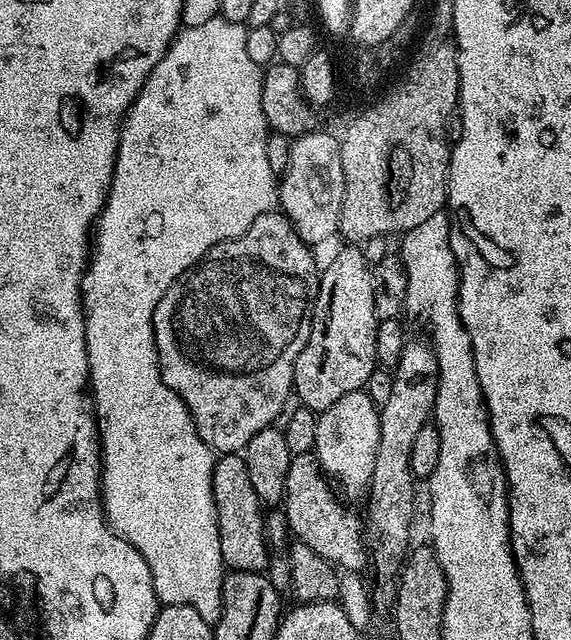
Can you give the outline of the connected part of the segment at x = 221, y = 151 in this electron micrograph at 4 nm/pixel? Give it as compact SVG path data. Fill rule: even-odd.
M217 16L206 20L206 24L189 26L181 29L172 40L167 52L158 60L158 64L150 72L148 79L142 84L138 96L132 101L128 113L124 115L120 127L120 144L116 153L116 171L108 189L108 199L100 210L100 216L94 223L94 249L90 254L87 271L82 287L84 303L84 339L86 340L86 356L88 357L88 380L90 393L94 403L94 413L98 419L98 437L102 451L102 473L100 475L100 496L104 515L115 534L121 534L130 545L138 548L150 564L150 572L154 576L154 592L157 603L165 606L182 604L194 608L202 620L213 624L219 622L220 613L224 611L224 576L226 567L222 560L222 544L218 536L218 516L212 491L212 473L216 467L217 455L211 446L198 436L198 428L192 419L192 412L179 396L164 383L160 375L158 348L154 338L154 312L158 308L158 300L194 263L200 262L206 252L219 242L236 238L258 216L271 214L278 206L278 178L270 172L270 163L266 161L266 140L270 127L266 120L266 112L262 112L262 80L264 70L258 63L250 60L246 50L249 27L243 22L231 22Z

